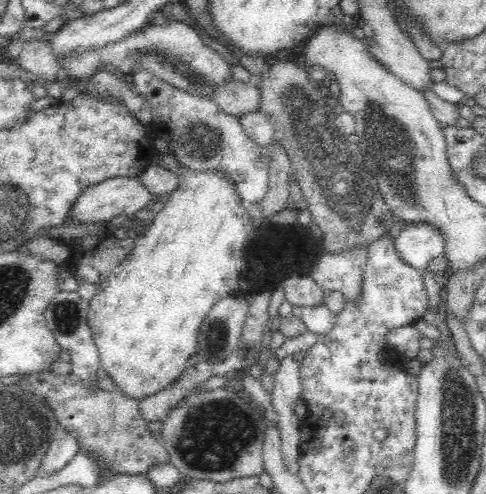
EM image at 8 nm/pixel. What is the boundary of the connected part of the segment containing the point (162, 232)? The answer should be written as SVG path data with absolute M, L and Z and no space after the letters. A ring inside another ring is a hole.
M162 153L159 155L158 165L176 173L178 175L177 185L175 191L169 194L168 201L164 208L160 212L155 213L155 218L148 229L136 233L134 248L128 253L128 256L124 257L124 260L115 268L112 269L110 276L103 283L99 284L96 294L89 300L89 310L87 314L88 325L90 325L90 331L92 331L92 339L98 347L98 362L100 368L104 369L112 381L114 381L115 388L122 391L124 395L136 397L142 400L144 397L157 393L160 389L168 386L171 382L174 382L181 372L186 370L188 365L188 358L198 353L198 328L204 320L204 316L208 316L210 308L220 300L220 298L226 298L228 294L236 295L241 294L241 289L238 284L240 270L245 265L244 260L244 248L246 248L252 235L257 231L257 227L244 208L244 201L236 193L236 187L234 183L222 175L220 171L206 169L203 171L196 171L196 169L181 166L177 161L177 158L171 153Z

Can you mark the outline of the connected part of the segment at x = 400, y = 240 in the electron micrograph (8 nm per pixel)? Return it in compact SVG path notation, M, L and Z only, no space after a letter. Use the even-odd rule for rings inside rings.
M403 224L395 238L395 249L404 262L422 272L432 258L444 255L444 236L432 224Z

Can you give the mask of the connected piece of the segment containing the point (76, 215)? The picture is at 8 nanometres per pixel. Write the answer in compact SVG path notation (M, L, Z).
M137 176L109 178L98 184L86 187L74 201L70 220L74 223L93 224L110 222L116 216L127 215L130 218L138 211L150 208L152 193L140 182Z

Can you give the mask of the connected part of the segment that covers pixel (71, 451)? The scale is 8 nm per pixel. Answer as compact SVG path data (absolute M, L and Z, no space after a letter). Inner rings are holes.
M59 427L42 460L42 465L39 466L40 473L52 475L62 471L80 450L77 437Z

